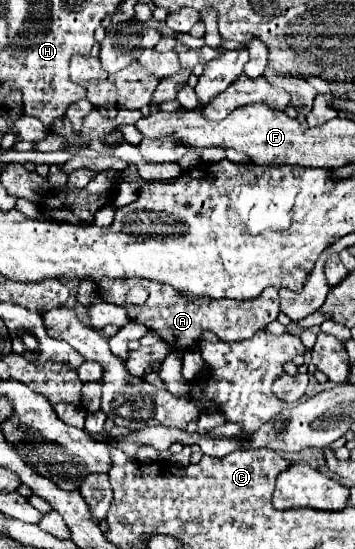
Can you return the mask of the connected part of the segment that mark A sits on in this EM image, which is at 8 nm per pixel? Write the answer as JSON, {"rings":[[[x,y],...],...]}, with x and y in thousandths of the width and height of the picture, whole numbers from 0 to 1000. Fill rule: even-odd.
{"rings":[[[287,506],[287,510],[276,510],[276,536],[287,539],[287,546],[355,561],[366,583],[383,583],[383,587],[406,590],[417,601],[434,601],[490,641],[558,638],[558,623],[563,623],[563,612],[575,601],[603,605],[631,623],[693,619],[704,612],[715,612],[727,601],[744,601],[789,572],[783,528],[777,525],[749,525],[727,543],[693,546],[693,550],[603,546],[586,539],[569,539],[558,546],[524,546],[524,539],[507,536],[496,525],[479,525],[479,521],[451,517],[451,514],[428,514],[428,510],[406,510],[406,506],[344,506],[344,510]],[[377,517],[400,517],[423,528],[423,543],[400,557],[355,554],[355,532]]]}

